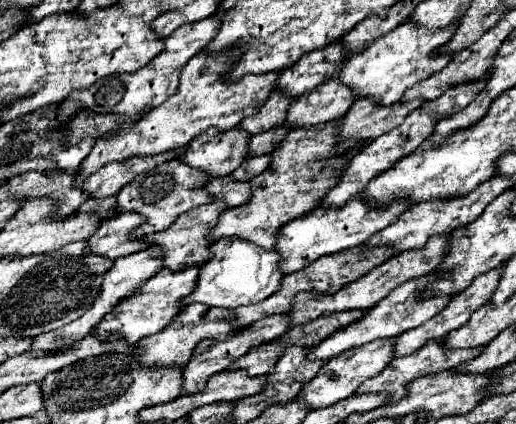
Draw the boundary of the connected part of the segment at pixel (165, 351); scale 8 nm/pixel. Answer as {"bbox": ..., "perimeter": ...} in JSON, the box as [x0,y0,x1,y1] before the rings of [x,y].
{"bbox":[135,304,241,368],"perimeter":[[[189,304],[185,306],[179,316],[159,334],[147,336],[143,338],[137,348],[141,354],[135,354],[135,358],[141,364],[147,364],[149,368],[159,366],[159,364],[187,364],[187,360],[193,354],[193,348],[205,340],[205,338],[217,338],[217,340],[227,340],[231,338],[235,332],[241,332],[241,326],[233,326],[229,324],[229,320],[233,318],[231,310],[225,308],[211,308],[207,304]]]}

